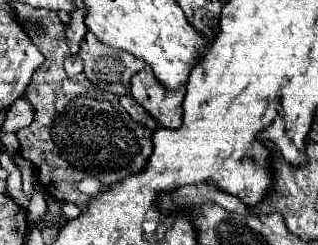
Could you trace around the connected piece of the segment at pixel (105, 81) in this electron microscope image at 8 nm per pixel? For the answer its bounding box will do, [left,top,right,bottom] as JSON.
[79,32,145,96]

